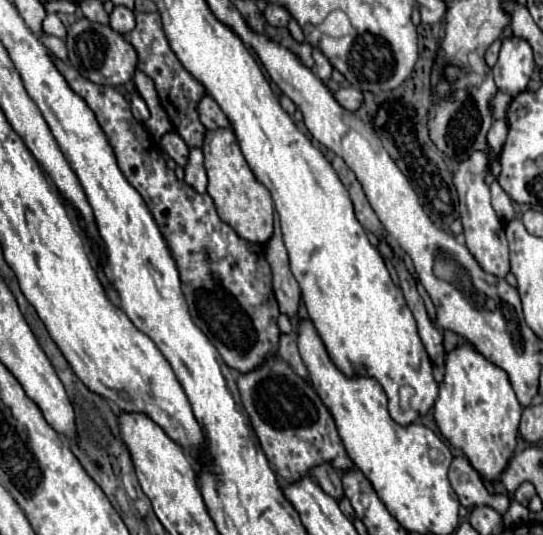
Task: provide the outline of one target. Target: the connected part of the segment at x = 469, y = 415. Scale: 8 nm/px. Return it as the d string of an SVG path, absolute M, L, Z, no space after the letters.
M460 343L458 349L448 353L444 381L440 383L440 393L434 403L434 419L444 439L456 449L462 449L470 465L490 483L500 481L500 473L504 473L514 455L520 415L522 407L508 375L500 367L486 361L468 343Z

